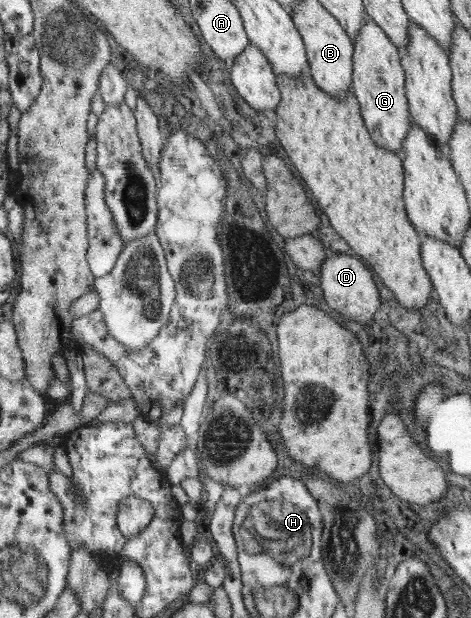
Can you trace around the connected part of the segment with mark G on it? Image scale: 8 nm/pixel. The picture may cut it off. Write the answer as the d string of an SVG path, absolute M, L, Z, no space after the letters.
M367 17L359 40L354 42L354 84L352 89L362 106L366 126L375 137L375 145L402 157L402 143L409 129L406 91L403 89L403 68L399 65L395 45L383 34L381 27Z

